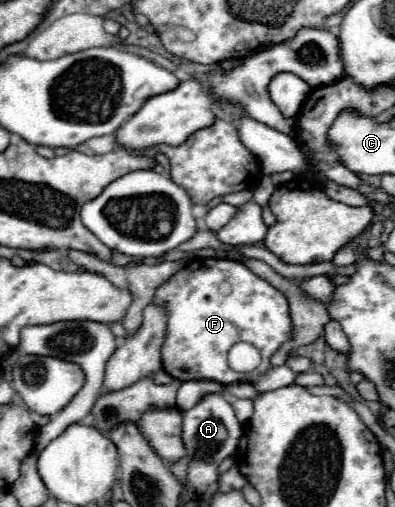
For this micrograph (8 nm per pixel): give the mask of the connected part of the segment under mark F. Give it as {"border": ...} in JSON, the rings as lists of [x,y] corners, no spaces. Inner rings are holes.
{"border":[[[193,259],[189,265],[179,269],[163,285],[155,289],[155,297],[151,303],[159,305],[167,315],[167,335],[161,347],[163,369],[179,381],[211,379],[211,381],[219,381],[225,385],[239,383],[239,381],[251,381],[271,367],[269,365],[271,355],[291,335],[291,317],[289,317],[287,297],[275,287],[271,287],[265,279],[251,273],[243,263],[233,261],[233,259]],[[239,341],[247,341],[255,345],[261,353],[261,365],[251,373],[235,373],[227,365],[227,353]]]}

